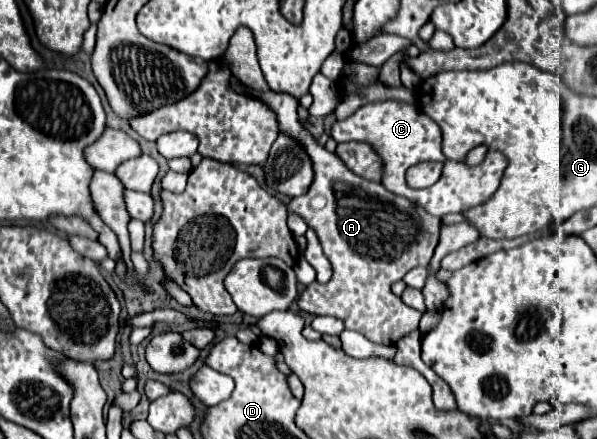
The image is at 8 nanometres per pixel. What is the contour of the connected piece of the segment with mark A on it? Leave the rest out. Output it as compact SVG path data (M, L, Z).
M232 85L232 89L240 95L250 95L262 101L270 111L274 111L278 131L302 143L302 149L312 161L314 181L308 193L288 203L288 213L300 215L308 229L314 229L322 243L324 255L332 263L332 279L330 283L314 281L308 285L296 301L298 311L310 315L332 315L344 321L346 329L358 331L366 339L382 345L394 345L406 333L418 329L422 313L404 305L402 299L390 291L390 287L410 269L430 263L438 245L442 221L462 223L466 217L460 213L446 215L442 219L432 215L416 215L412 201L386 191L386 187L380 183L372 183L354 175L342 163L342 159L332 153L336 149L334 139L328 139L324 145L330 151L328 153L298 121L298 101L290 99L290 95L276 95L272 91L260 93L244 85Z

